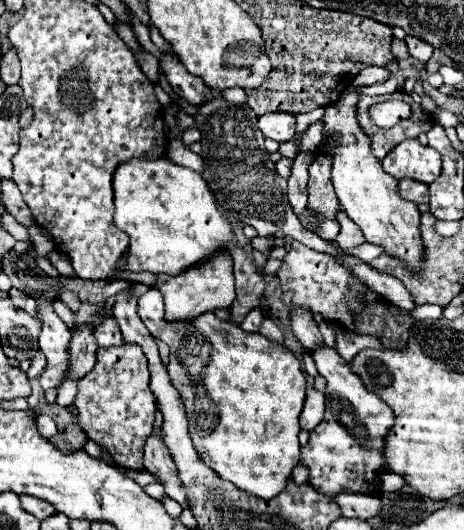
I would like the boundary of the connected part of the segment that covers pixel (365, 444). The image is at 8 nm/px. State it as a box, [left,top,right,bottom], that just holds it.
[301,348,393,498]

